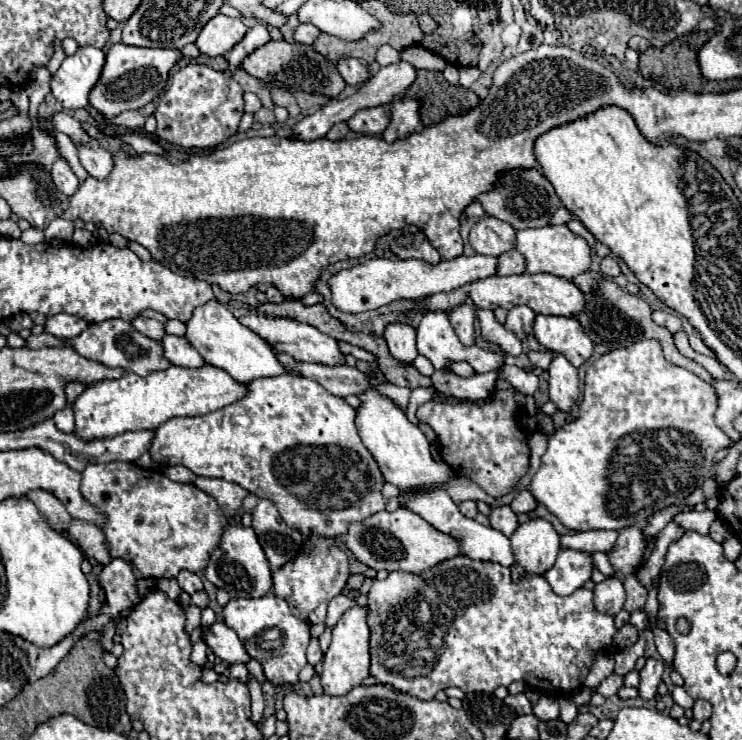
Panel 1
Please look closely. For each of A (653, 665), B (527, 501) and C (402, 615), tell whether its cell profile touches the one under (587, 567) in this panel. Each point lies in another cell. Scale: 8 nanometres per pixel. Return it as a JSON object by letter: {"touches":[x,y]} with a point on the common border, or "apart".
{"A":"apart","B":"apart","C":{"touches":[557,593]}}

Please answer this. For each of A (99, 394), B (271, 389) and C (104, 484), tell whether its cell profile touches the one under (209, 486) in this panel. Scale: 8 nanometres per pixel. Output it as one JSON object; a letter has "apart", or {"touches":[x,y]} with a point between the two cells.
{"A":"apart","B":{"touches":[225,479]},"C":{"touches":[213,499]}}

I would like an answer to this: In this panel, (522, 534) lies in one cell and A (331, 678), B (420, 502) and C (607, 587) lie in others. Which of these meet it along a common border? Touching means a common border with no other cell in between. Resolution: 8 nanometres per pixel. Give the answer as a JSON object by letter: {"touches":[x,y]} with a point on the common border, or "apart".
{"A":"apart","B":{"touches":[513,552]},"C":"apart"}

